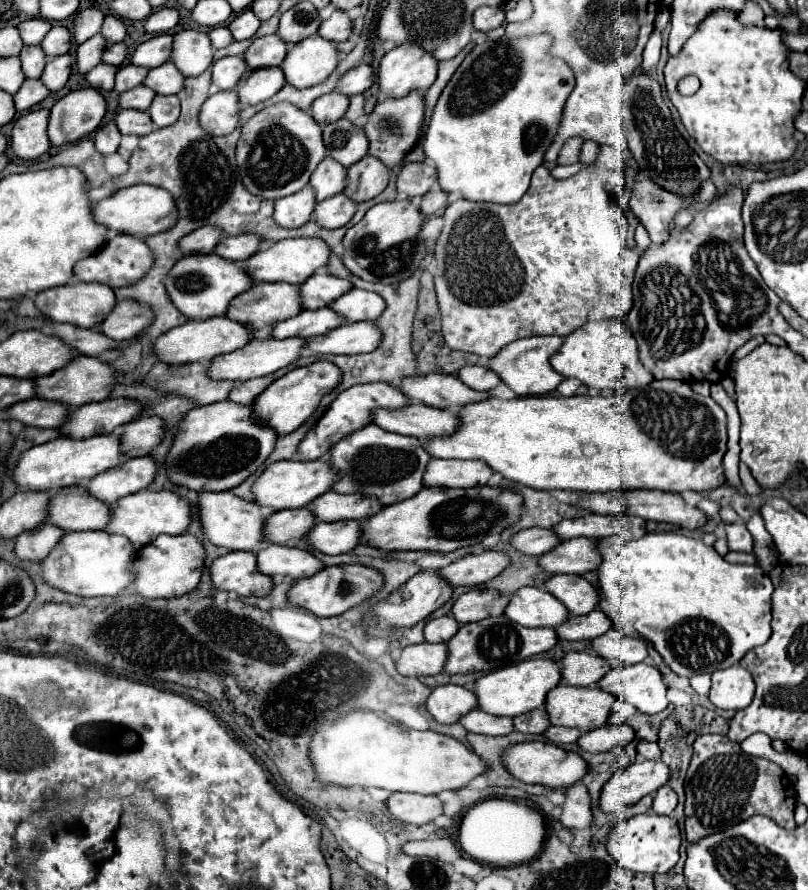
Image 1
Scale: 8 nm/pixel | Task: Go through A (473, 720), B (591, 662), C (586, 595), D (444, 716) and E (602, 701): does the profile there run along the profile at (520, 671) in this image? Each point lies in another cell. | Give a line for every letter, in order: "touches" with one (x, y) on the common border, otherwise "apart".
A: touches (494, 714)
B: touches (560, 672)
C: apart
D: touches (475, 696)
E: touches (548, 692)

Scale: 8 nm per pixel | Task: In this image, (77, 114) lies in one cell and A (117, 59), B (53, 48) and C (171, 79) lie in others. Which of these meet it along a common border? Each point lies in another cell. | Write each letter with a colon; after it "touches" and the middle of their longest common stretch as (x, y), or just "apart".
A: apart
B: apart
C: apart

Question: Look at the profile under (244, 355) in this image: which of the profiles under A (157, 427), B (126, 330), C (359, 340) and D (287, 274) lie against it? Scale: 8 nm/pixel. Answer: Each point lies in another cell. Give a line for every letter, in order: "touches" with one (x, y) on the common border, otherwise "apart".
A: apart
B: apart
C: touches (304, 347)
D: apart

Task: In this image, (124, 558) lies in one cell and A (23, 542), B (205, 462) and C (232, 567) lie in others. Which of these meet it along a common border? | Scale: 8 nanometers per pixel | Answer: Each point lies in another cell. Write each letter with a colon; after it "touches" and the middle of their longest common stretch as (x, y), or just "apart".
A: touches (52, 548)
B: apart
C: apart

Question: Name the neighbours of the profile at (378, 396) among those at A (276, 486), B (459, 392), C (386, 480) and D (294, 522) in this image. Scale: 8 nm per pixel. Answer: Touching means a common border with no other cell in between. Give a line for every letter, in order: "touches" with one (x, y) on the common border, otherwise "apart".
A: touches (309, 460)
B: touches (403, 393)
C: touches (346, 436)
D: apart

